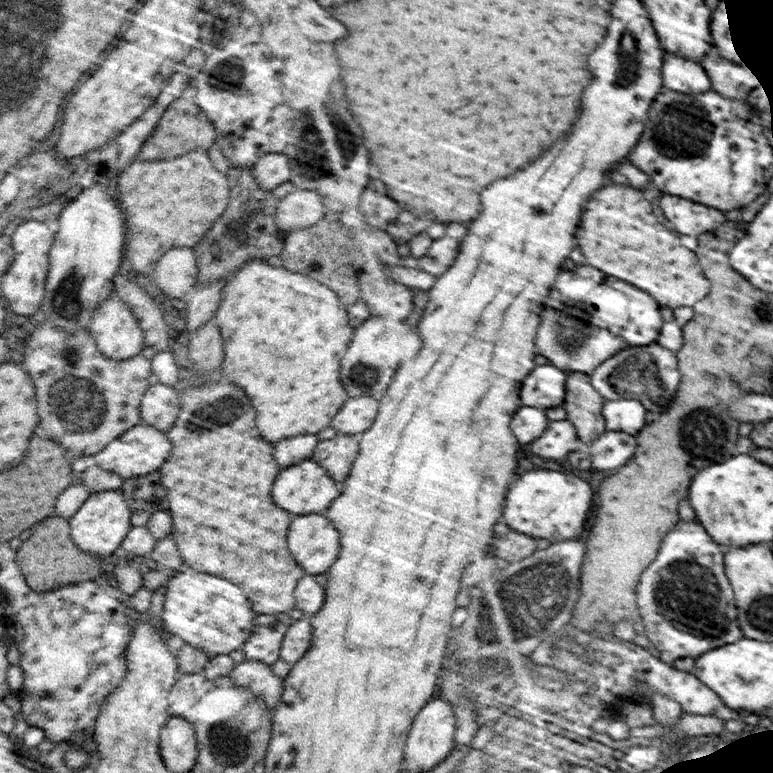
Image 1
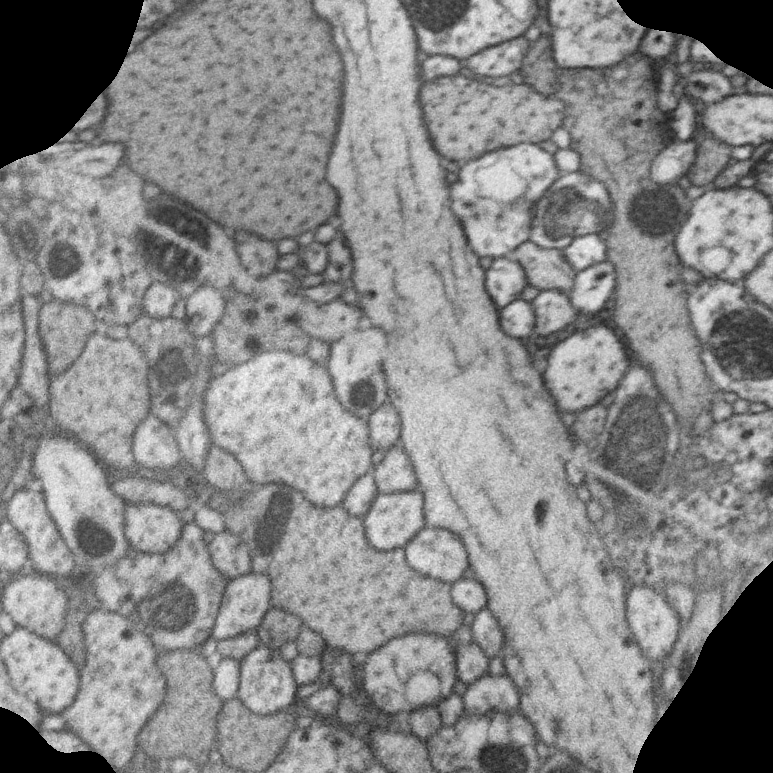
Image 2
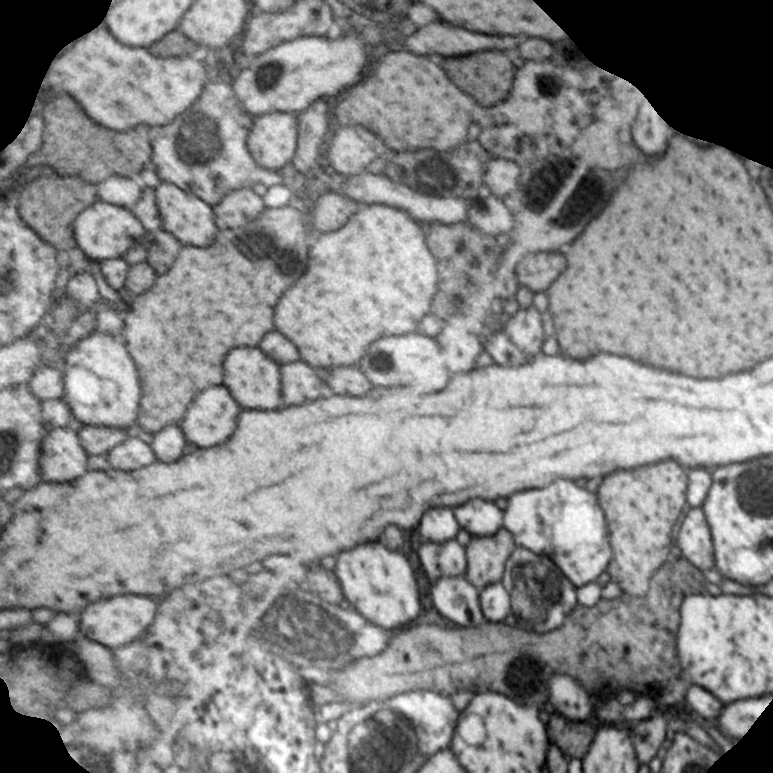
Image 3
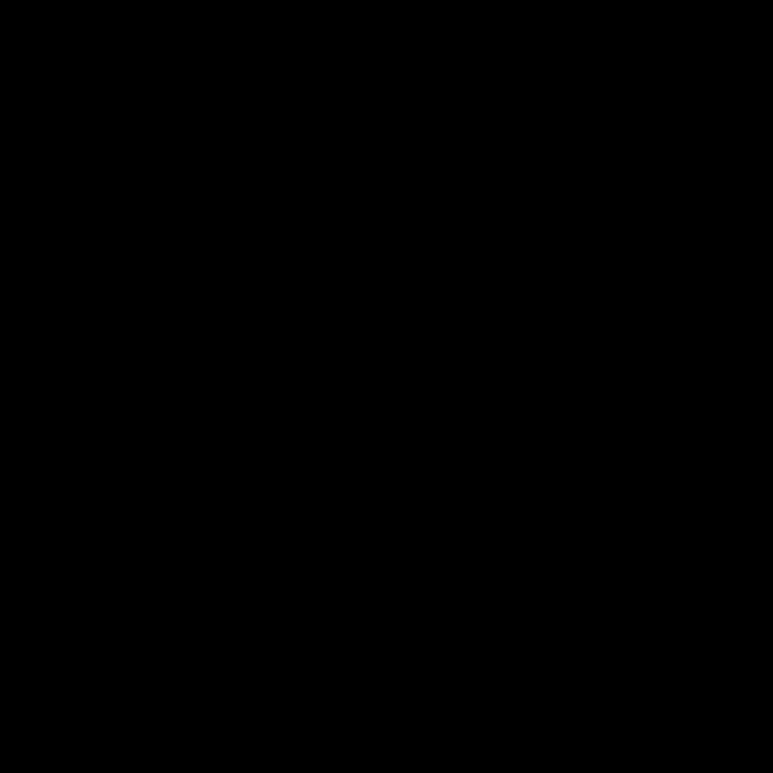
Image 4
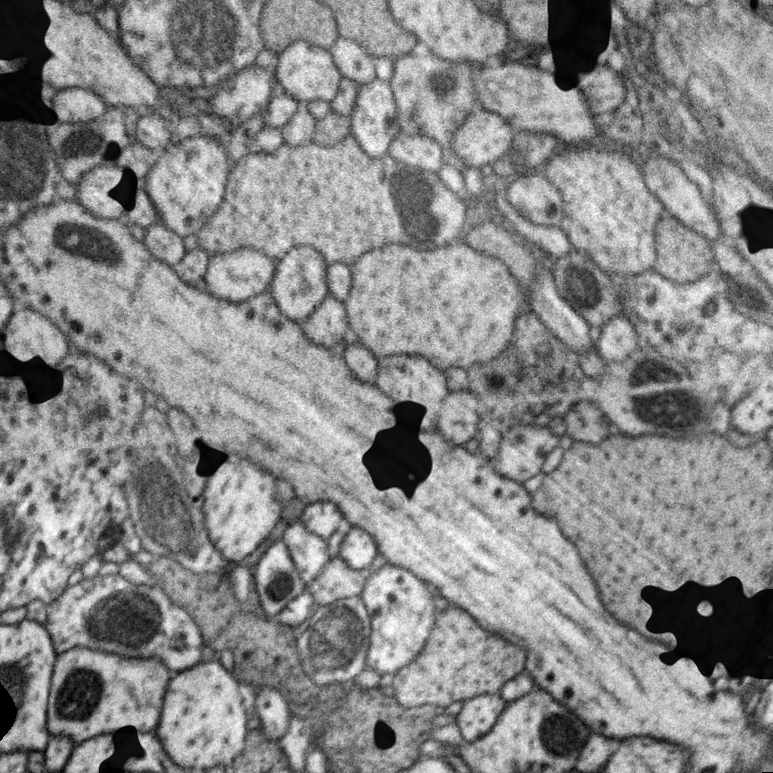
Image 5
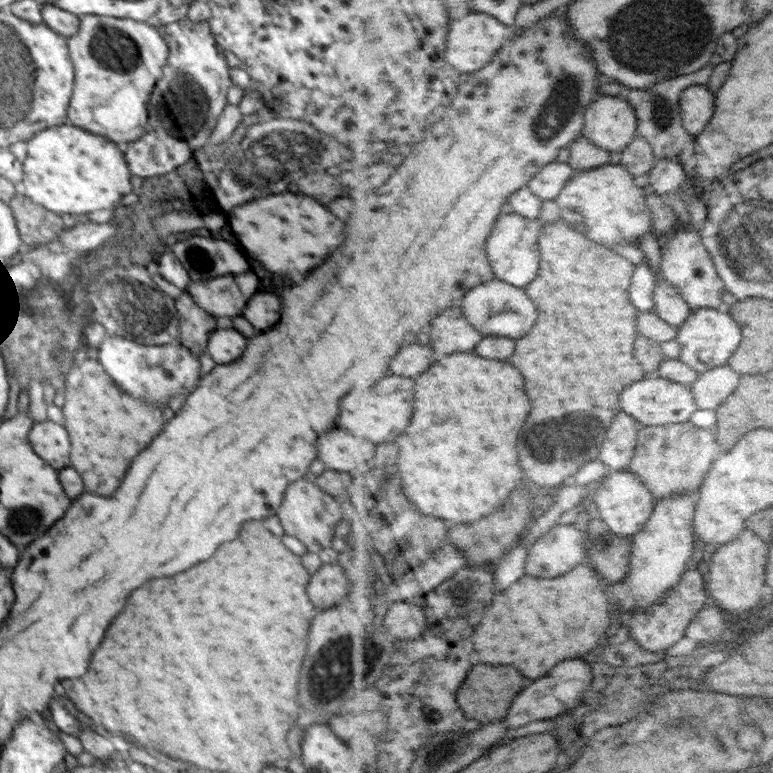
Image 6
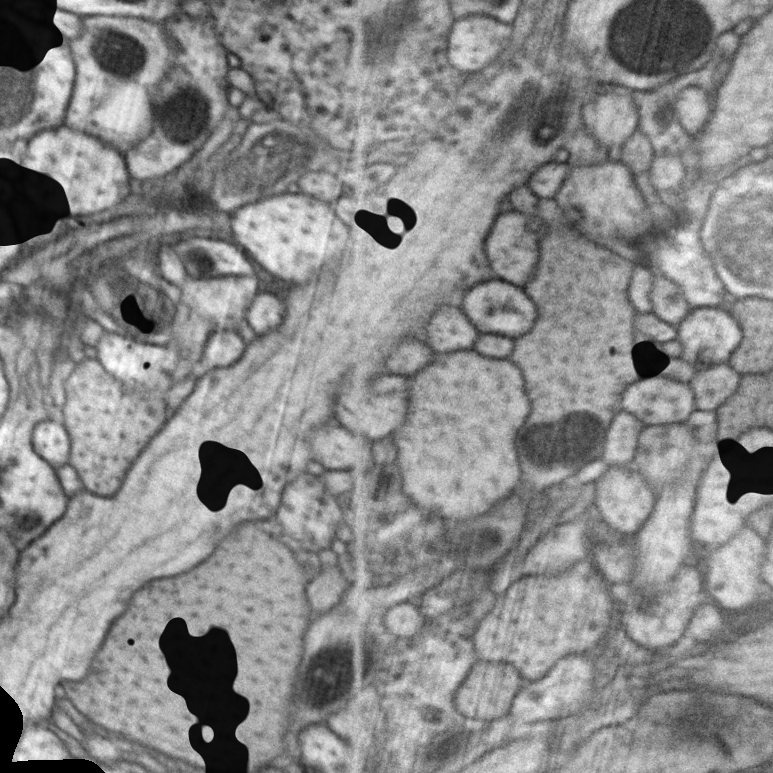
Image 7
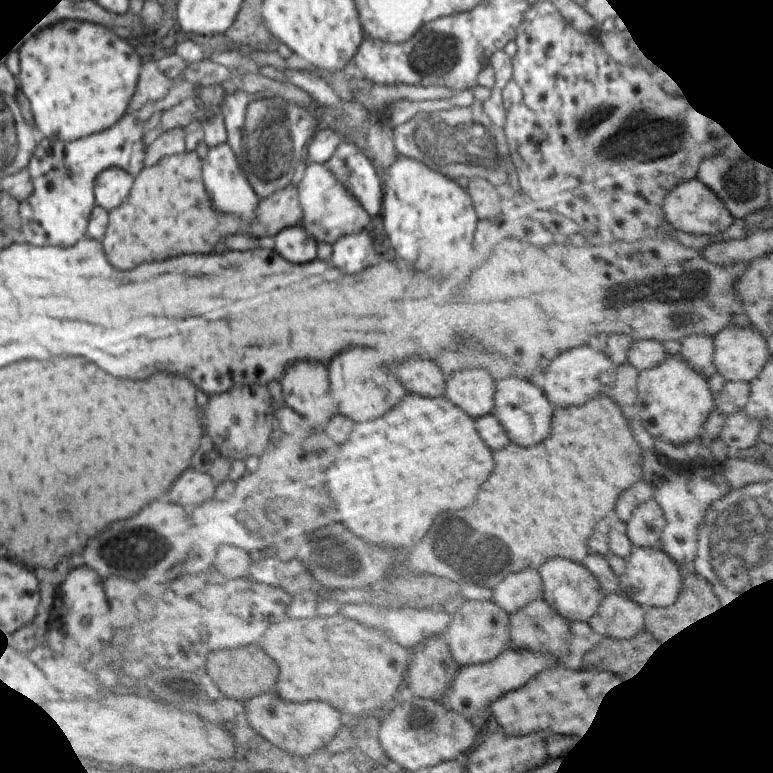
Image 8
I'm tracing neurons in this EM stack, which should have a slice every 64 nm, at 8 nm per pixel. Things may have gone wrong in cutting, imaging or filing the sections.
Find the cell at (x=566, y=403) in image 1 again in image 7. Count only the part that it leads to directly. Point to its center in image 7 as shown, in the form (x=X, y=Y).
(x=192, y=331)

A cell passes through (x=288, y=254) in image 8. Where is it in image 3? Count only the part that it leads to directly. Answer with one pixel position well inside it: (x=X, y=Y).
(x=479, y=517)

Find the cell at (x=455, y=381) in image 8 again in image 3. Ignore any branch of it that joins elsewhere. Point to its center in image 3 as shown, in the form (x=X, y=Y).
(x=298, y=383)

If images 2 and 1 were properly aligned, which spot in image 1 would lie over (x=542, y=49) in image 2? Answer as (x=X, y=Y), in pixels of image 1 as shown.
(x=727, y=238)

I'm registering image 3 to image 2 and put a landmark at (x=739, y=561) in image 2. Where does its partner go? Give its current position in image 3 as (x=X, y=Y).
(x=168, y=713)

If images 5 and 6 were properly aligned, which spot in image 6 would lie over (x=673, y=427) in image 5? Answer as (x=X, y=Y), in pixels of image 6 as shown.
(x=316, y=667)

